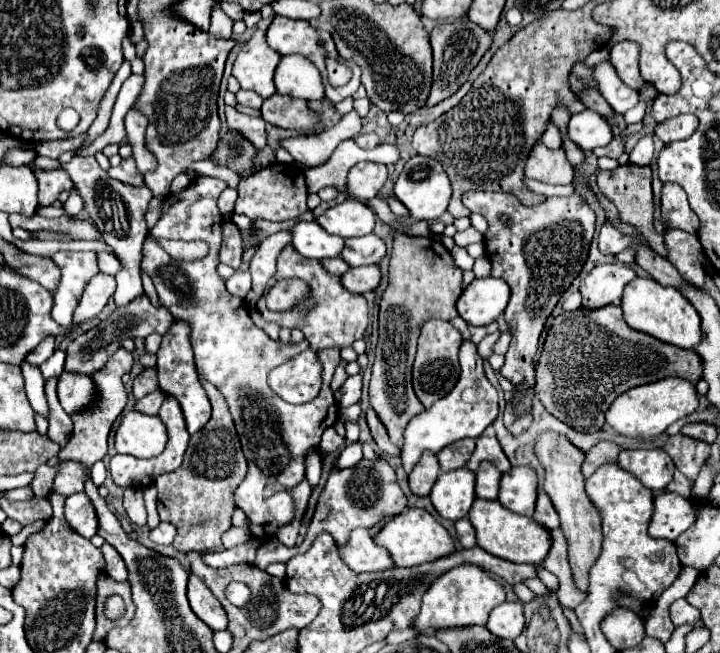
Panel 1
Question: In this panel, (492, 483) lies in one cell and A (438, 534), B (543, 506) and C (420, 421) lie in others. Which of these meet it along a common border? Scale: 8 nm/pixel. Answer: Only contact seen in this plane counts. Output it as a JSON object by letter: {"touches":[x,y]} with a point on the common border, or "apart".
{"A":"apart","B":"apart","C":"apart"}

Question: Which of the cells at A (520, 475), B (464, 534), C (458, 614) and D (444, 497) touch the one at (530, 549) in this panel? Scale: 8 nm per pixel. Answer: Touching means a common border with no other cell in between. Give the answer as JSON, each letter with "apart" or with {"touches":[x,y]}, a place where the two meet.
{"A":{"touches":[512,510]},"B":{"touches":[473,528]},"C":"apart","D":{"touches":[471,506]}}

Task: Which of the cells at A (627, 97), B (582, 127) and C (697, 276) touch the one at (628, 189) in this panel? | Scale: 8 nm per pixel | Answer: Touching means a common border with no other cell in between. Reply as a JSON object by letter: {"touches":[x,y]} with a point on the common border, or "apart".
{"A":"apart","B":"apart","C":{"touches":[665,245]}}

